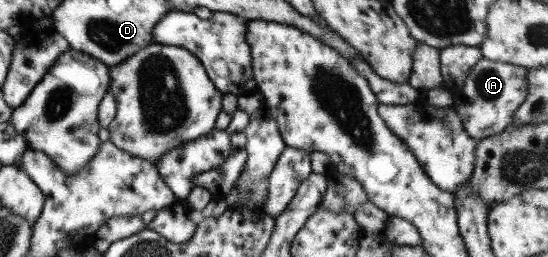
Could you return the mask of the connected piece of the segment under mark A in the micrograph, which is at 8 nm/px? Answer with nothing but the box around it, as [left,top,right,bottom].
[453,57,529,141]

